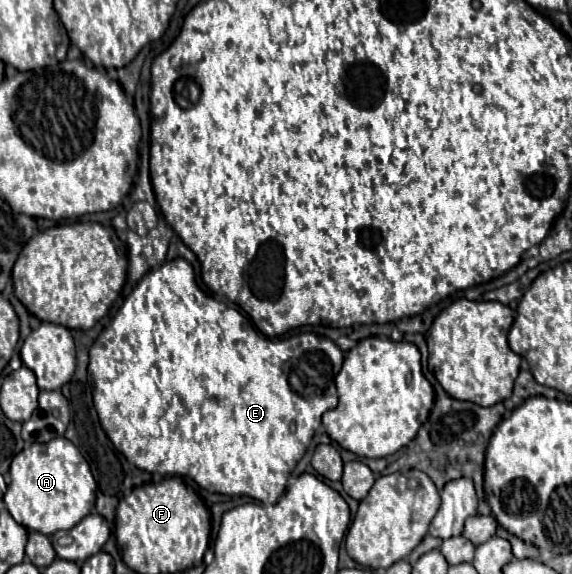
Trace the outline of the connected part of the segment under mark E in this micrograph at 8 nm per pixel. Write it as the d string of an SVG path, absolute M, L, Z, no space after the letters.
M174 259L170 263L162 263L156 269L150 269L140 283L134 287L134 291L128 295L126 303L120 307L116 317L112 319L110 327L104 329L94 345L90 347L90 383L92 383L92 397L94 407L100 417L100 425L114 443L114 447L138 469L144 469L148 473L162 473L162 475L182 475L194 479L200 487L204 487L210 493L222 493L222 495L248 495L252 499L258 499L262 503L276 503L278 497L284 493L288 477L296 463L306 453L306 447L310 445L310 439L314 431L320 425L320 419L324 411L334 409L338 403L334 379L342 367L344 353L342 349L328 337L316 335L316 333L298 333L290 337L266 337L260 331L254 329L252 321L244 317L238 309L228 307L226 303L210 297L204 293L194 277L194 269L186 259Z

